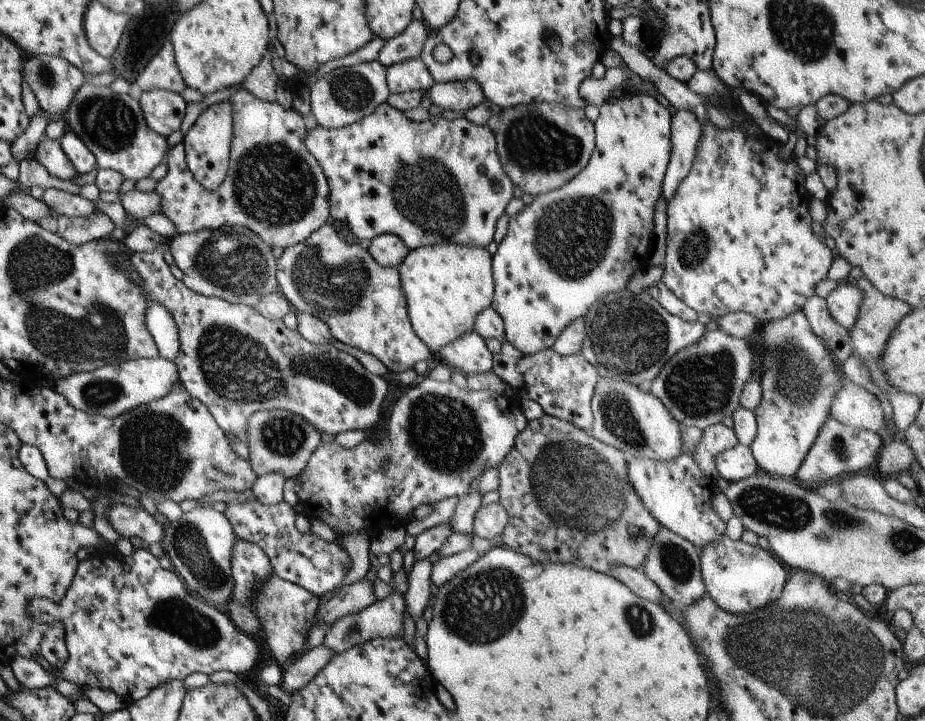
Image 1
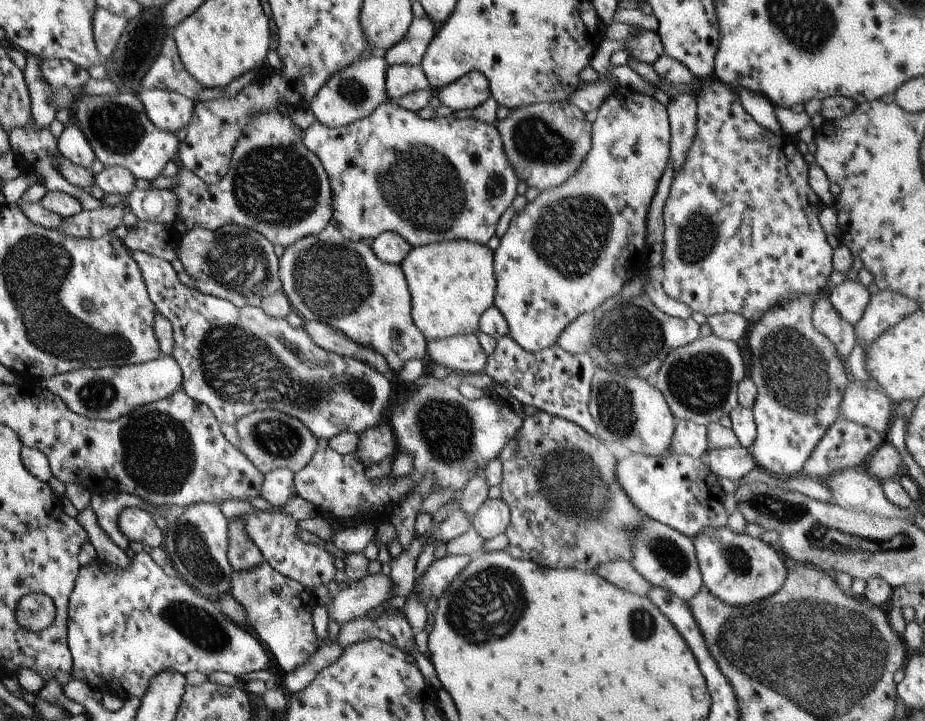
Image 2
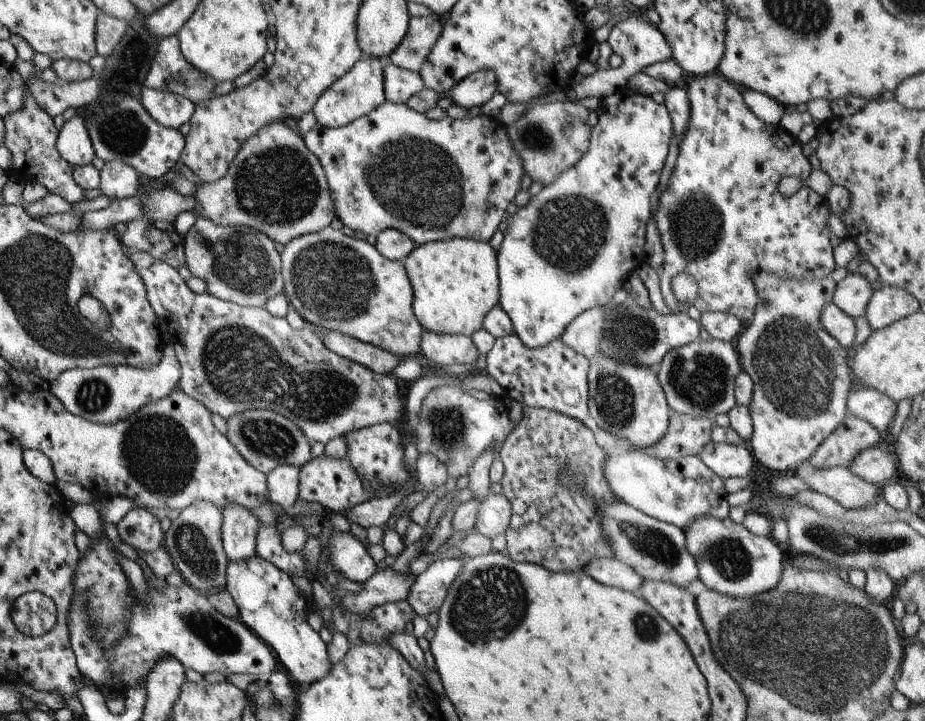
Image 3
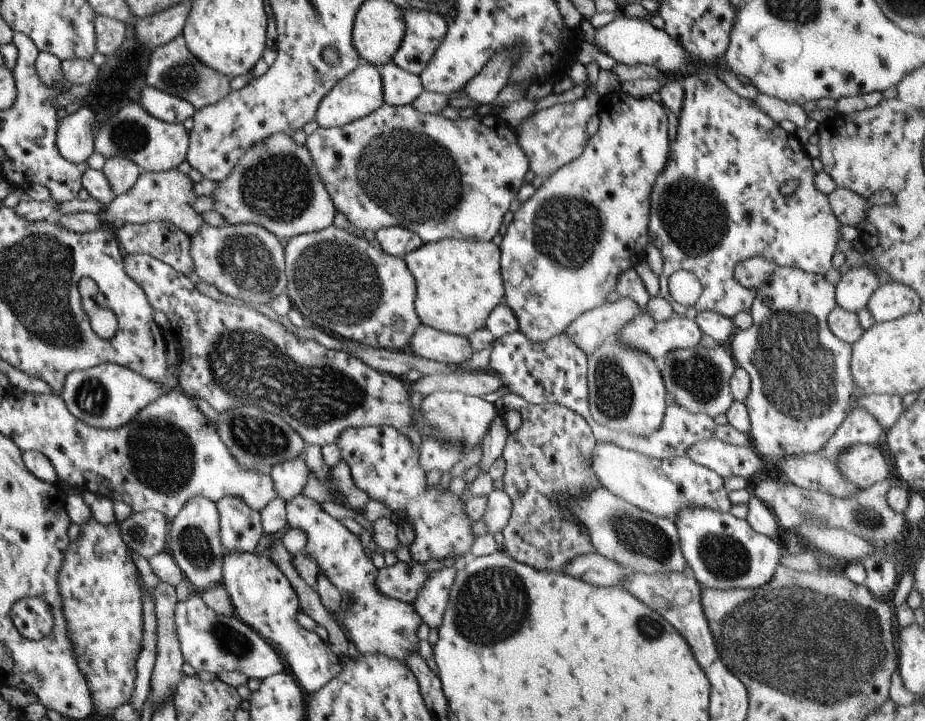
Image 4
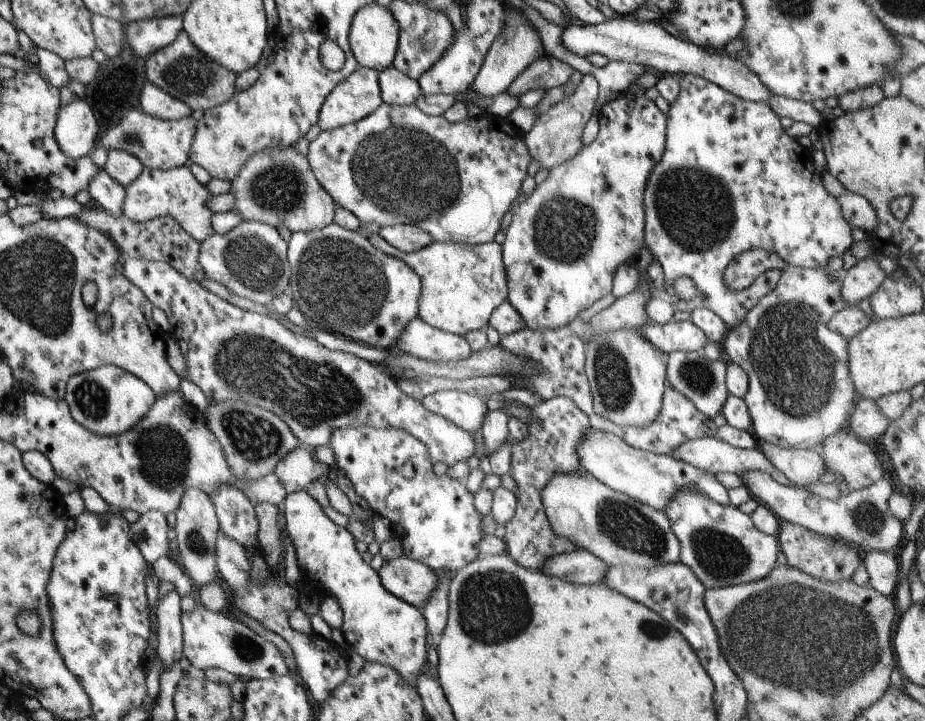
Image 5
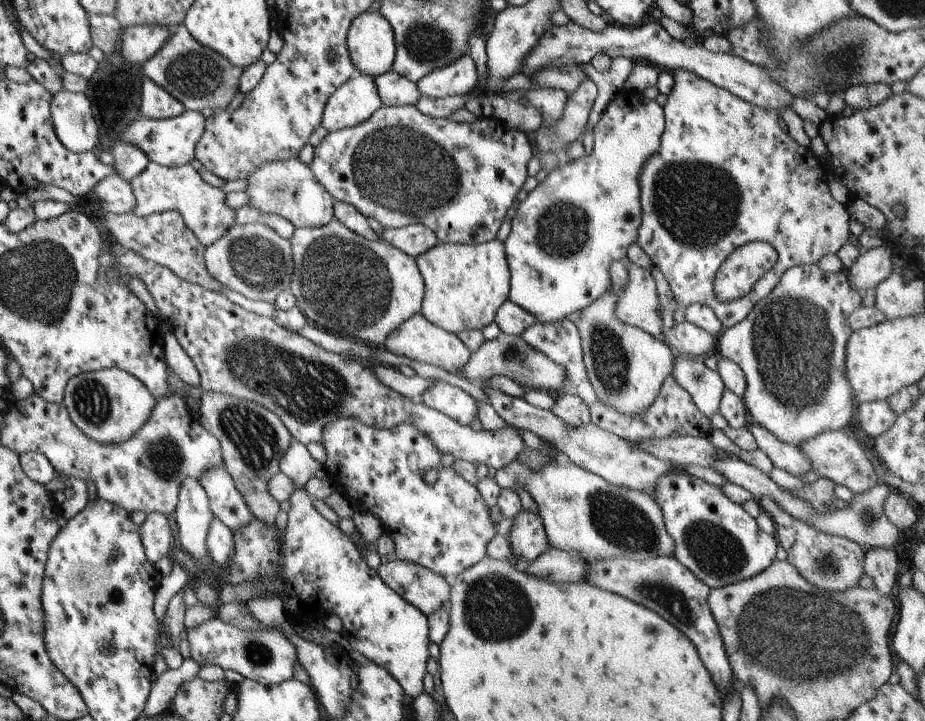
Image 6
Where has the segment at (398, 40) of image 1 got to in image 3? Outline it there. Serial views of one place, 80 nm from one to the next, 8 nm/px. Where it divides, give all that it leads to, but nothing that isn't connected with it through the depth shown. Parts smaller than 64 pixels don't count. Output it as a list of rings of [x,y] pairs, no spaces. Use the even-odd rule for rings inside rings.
[[[433,14],[411,17],[403,40],[386,61],[417,73],[441,31],[442,19]]]

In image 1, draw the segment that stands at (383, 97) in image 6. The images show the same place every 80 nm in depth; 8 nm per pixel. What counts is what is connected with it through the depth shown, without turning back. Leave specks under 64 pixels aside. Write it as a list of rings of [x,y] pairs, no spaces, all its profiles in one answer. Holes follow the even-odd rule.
[[[409,59],[392,64],[385,69],[386,85],[390,93],[405,91],[427,91],[433,84],[421,59]]]

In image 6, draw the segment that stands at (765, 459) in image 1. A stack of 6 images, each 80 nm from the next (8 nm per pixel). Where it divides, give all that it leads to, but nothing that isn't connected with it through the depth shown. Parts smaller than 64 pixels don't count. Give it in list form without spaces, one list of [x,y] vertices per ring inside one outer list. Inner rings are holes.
[[[765,241],[748,242],[732,250],[714,274],[715,298],[722,303],[741,298],[775,264],[776,258],[775,249]],[[816,264],[797,265],[789,267],[780,276],[774,288],[761,300],[758,300],[749,314],[733,326],[722,328],[721,334],[716,338],[715,353],[717,356],[725,357],[737,364],[742,370],[745,379],[745,388],[742,396],[742,403],[745,405],[747,416],[750,422],[757,423],[760,427],[766,428],[772,435],[780,441],[786,442],[791,446],[799,446],[804,440],[813,435],[824,432],[845,430],[851,412],[855,406],[852,397],[852,390],[845,378],[844,354],[845,345],[852,330],[846,323],[848,314],[861,306],[861,297],[857,289],[848,284],[847,270],[843,267],[837,272],[822,271]]]

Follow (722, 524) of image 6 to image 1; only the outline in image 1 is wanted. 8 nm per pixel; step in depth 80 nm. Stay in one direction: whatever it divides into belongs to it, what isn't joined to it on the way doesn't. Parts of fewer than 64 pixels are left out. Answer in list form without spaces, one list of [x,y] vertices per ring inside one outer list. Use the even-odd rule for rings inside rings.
[[[725,535],[721,536],[710,543],[707,543],[699,550],[700,573],[706,590],[706,594],[713,599],[721,610],[726,610],[728,613],[737,613],[742,615],[749,611],[765,607],[770,602],[773,602],[782,591],[786,578],[790,571],[775,557],[769,550],[760,548],[759,545],[743,542],[741,539],[731,540]]]

